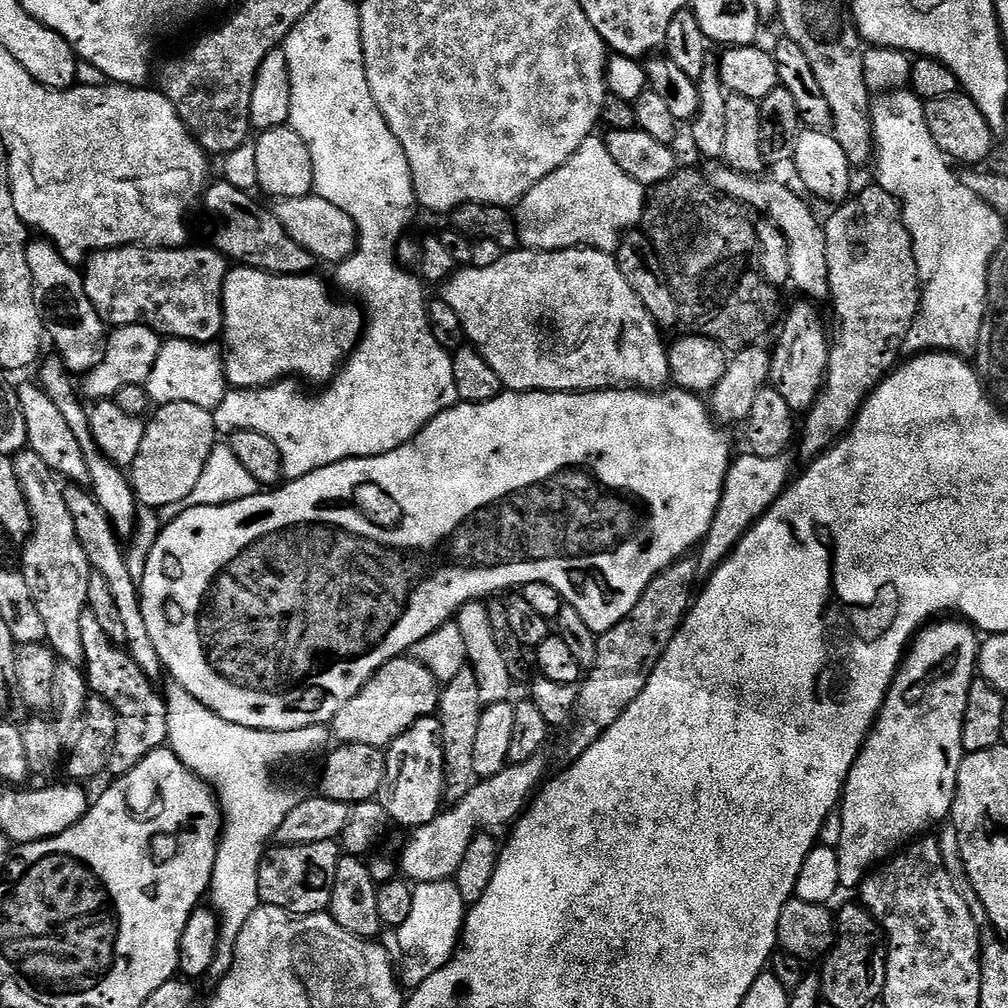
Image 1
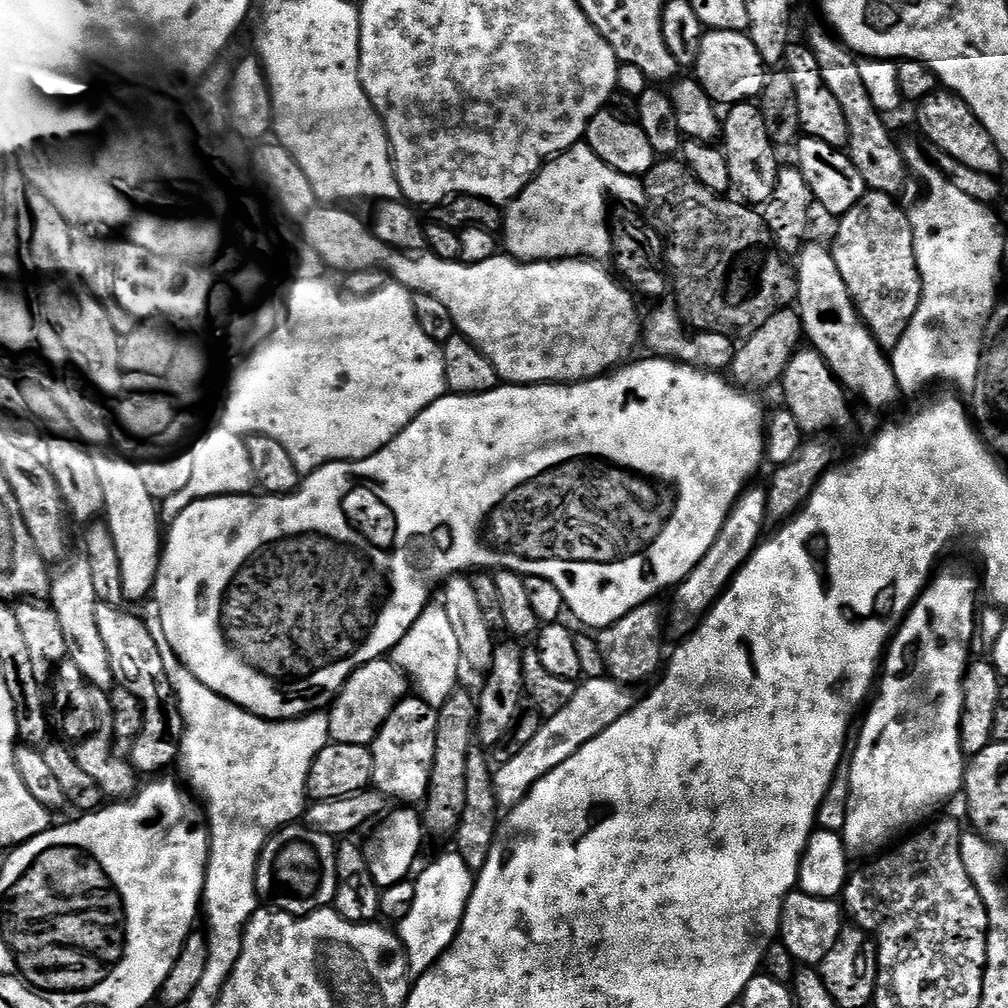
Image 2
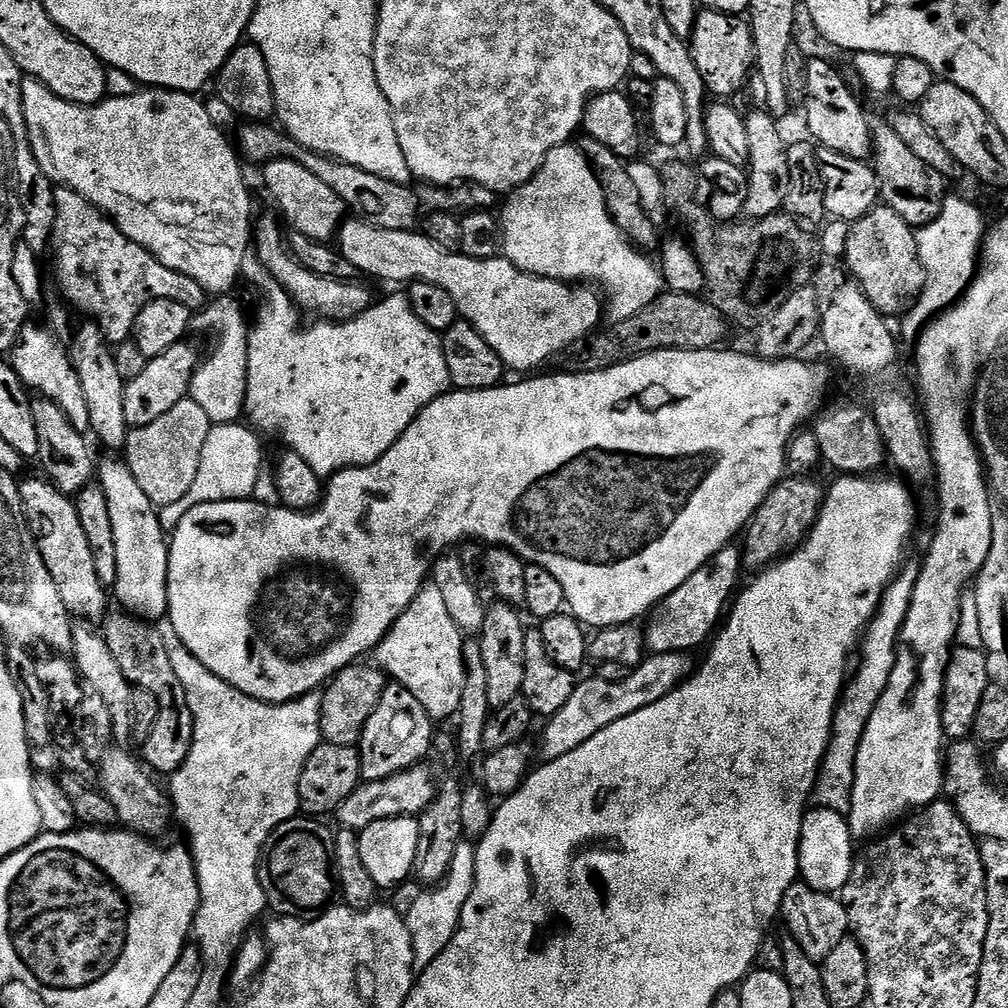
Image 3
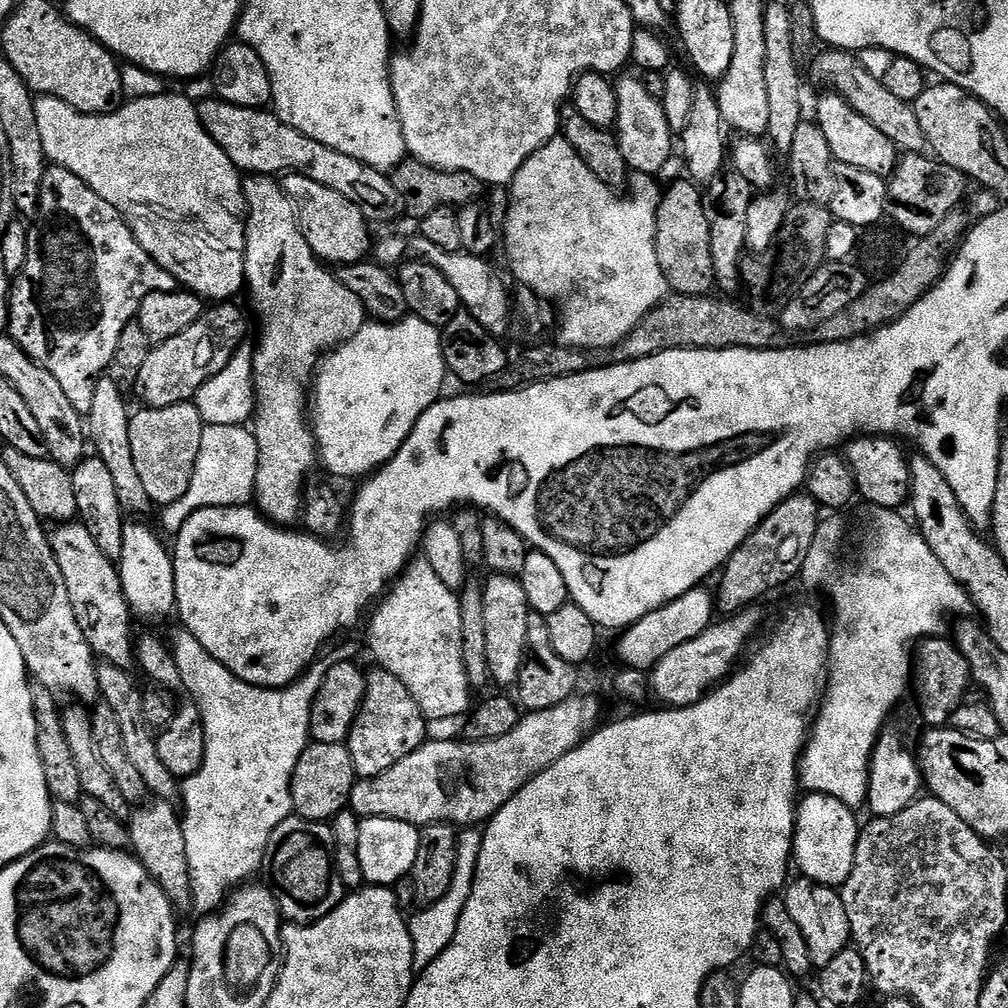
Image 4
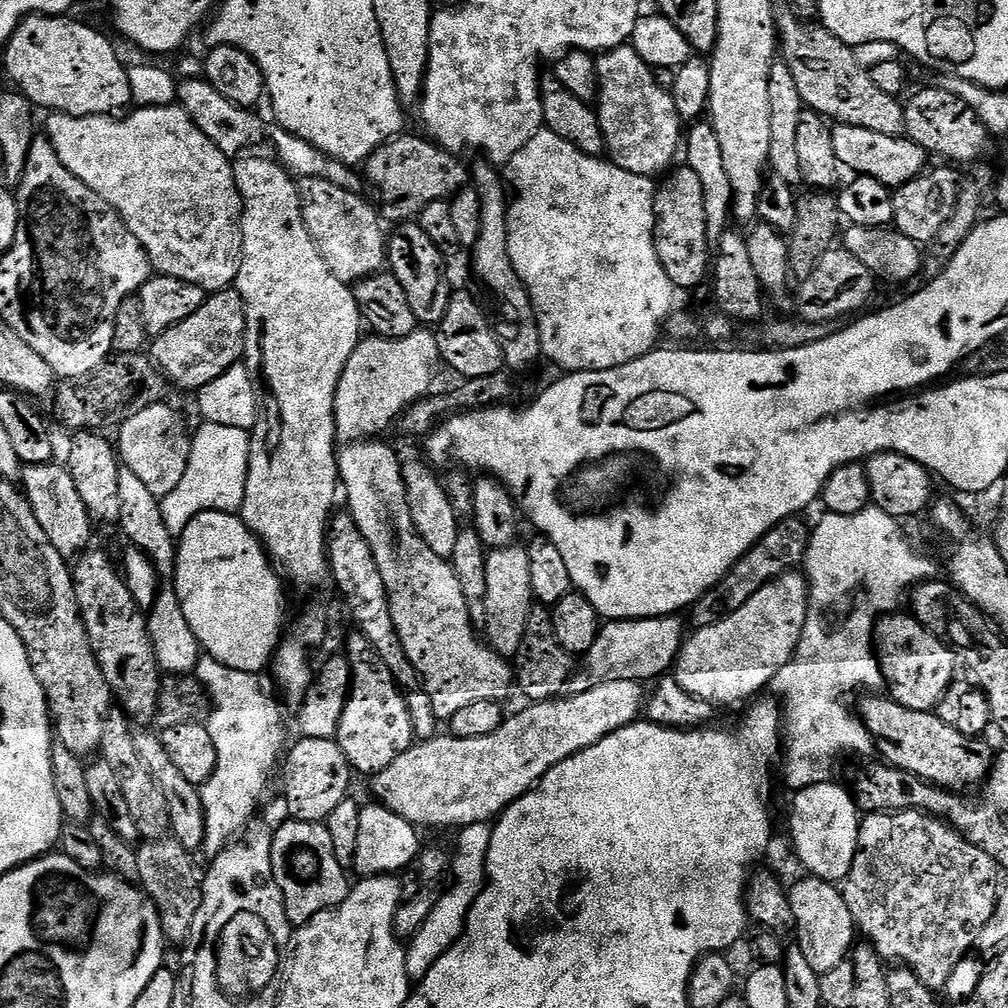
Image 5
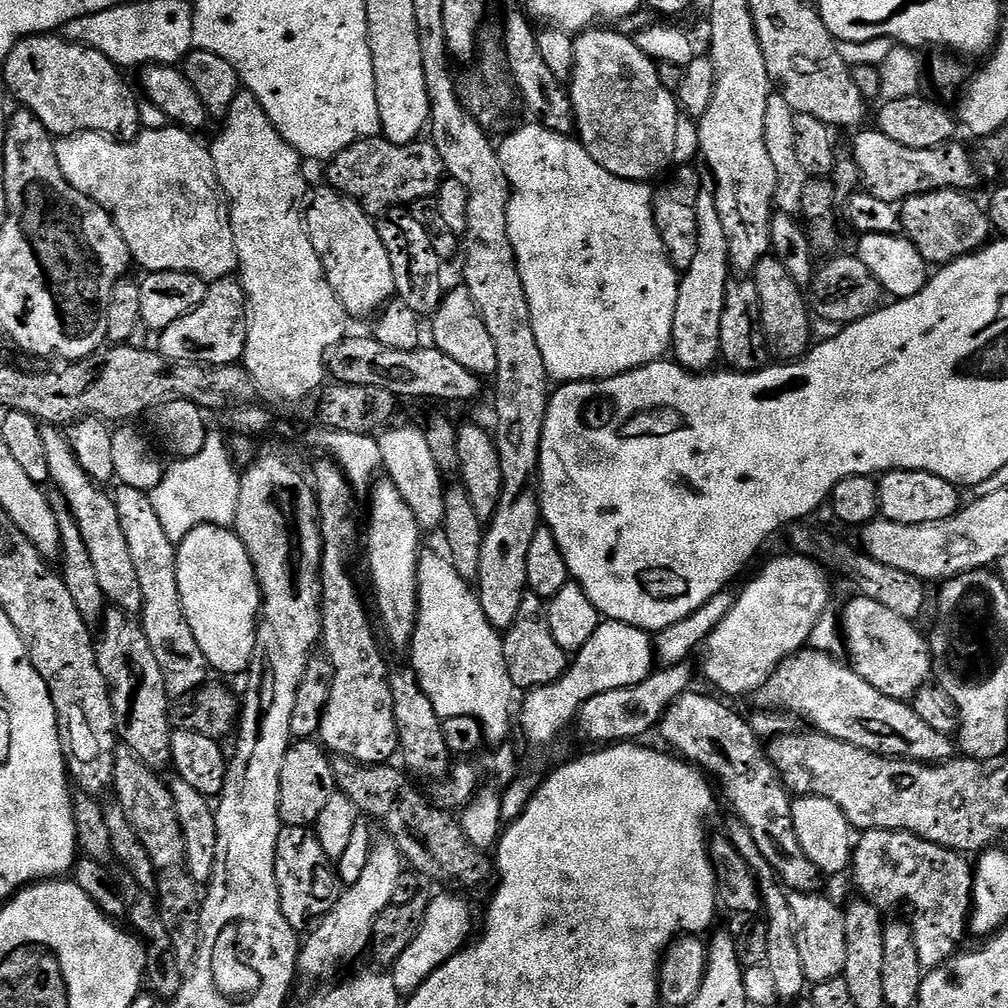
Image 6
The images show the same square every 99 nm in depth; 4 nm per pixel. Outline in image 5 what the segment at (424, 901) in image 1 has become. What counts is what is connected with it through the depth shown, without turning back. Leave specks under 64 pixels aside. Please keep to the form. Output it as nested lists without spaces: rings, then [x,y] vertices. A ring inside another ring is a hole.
[[[491,823],[471,824],[459,829],[457,836],[460,837],[456,840],[456,853],[453,851],[450,856],[450,879],[441,892],[434,910],[430,910],[430,918],[426,918],[424,925],[416,931],[407,945],[409,981],[423,980],[424,975],[436,965],[438,958],[442,958],[442,954],[449,952],[460,941],[470,910],[484,888],[486,879],[484,871],[492,841],[492,830]]]

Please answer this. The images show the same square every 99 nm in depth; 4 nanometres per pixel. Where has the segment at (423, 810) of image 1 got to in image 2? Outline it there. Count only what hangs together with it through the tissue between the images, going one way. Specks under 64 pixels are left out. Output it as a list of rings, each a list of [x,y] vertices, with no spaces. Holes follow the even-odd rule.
[[[406,698],[394,706],[372,740],[371,787],[389,801],[401,800],[398,801],[401,805],[416,806],[428,793],[430,770],[434,762],[436,713],[437,709],[431,708],[425,700]]]

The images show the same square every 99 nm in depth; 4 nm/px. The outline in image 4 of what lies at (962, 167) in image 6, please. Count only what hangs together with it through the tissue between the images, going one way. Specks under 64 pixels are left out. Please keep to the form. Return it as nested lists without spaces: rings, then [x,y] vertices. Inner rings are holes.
[[[825,91],[823,95],[824,97],[816,104],[814,123],[822,130],[822,134],[826,134],[826,142],[830,142],[833,161],[885,178],[891,176],[898,159],[896,144],[890,142],[890,138],[886,138],[882,130],[874,127],[874,122],[866,122],[866,118],[862,118],[862,114],[851,108],[837,92]]]

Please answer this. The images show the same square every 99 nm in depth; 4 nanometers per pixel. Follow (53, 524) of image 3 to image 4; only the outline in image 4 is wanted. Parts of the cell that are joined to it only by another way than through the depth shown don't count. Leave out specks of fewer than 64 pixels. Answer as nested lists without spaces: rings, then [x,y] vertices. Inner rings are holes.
[[[83,522],[57,523],[51,529],[50,539],[58,570],[62,570],[66,582],[66,594],[70,594],[70,606],[74,606],[74,618],[82,626],[86,642],[103,663],[131,669],[136,658],[132,636],[134,617],[123,593],[119,567],[102,554]]]

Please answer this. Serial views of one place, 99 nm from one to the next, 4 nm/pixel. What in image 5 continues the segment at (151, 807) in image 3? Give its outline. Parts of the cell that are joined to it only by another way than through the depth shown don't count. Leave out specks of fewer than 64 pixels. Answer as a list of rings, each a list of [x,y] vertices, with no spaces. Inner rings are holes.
[[[174,838],[150,840],[141,843],[136,850],[136,876],[140,879],[138,884],[144,895],[156,903],[165,941],[169,945],[187,944],[190,926],[194,926],[198,906],[202,906],[202,880],[198,872],[196,876],[196,868],[192,865],[193,853],[188,852],[182,842]]]

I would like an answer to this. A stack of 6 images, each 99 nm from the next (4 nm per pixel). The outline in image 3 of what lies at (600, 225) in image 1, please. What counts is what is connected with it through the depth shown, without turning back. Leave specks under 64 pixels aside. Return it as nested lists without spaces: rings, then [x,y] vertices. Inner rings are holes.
[[[569,142],[550,150],[534,178],[530,178],[521,188],[507,193],[505,200],[508,201],[505,202],[504,209],[502,204],[498,212],[502,256],[518,270],[528,272],[532,276],[545,276],[551,280],[591,282],[599,286],[606,297],[607,319],[609,316],[609,321],[612,322],[638,314],[638,310],[650,306],[650,302],[654,302],[662,294],[659,267],[653,261],[651,264],[644,257],[647,255],[635,247],[610,218],[602,186],[590,162],[575,143]]]

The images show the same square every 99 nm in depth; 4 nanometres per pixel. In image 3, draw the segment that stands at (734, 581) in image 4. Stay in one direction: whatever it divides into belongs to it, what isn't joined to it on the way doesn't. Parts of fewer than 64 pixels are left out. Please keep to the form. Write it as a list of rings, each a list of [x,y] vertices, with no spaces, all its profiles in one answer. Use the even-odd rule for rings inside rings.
[[[785,478],[764,496],[762,506],[758,506],[742,533],[742,564],[745,569],[763,570],[804,543],[805,536],[820,517],[826,495],[825,489],[820,489],[814,481],[812,478]]]

